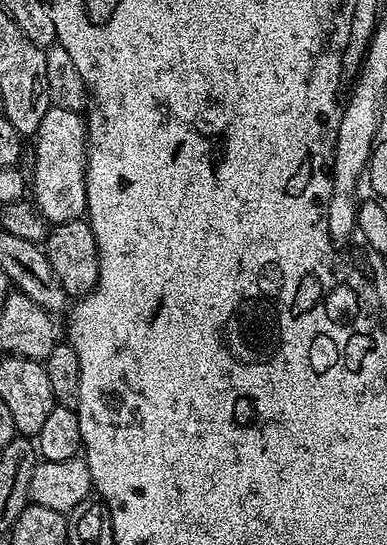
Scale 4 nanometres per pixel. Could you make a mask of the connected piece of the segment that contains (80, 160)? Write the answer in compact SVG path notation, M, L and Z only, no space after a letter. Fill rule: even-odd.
M52 106L49 108L49 112L45 112L45 117L41 120L39 125L39 133L34 135L33 147L36 154L36 174L30 191L33 193L33 201L36 208L43 213L43 217L47 219L48 223L60 226L65 224L69 220L77 220L83 218L87 213L87 123L83 114L77 112L69 112L69 108L57 108Z

